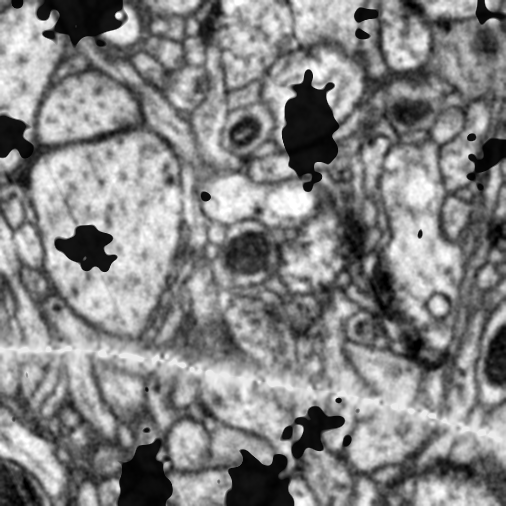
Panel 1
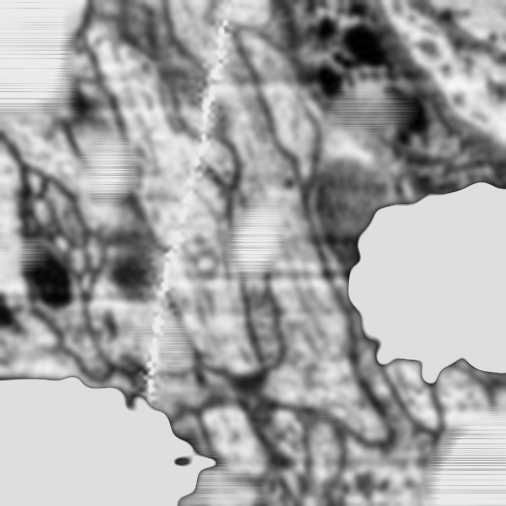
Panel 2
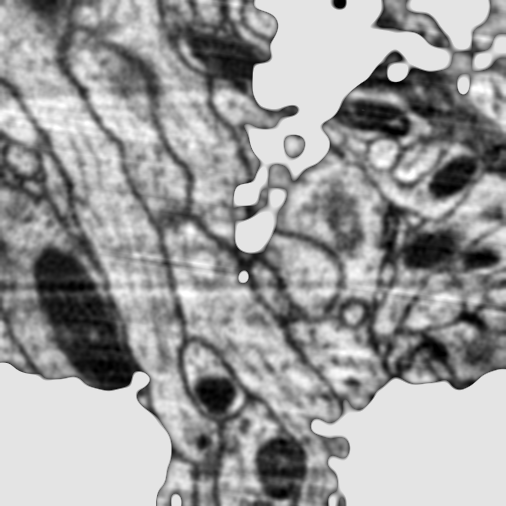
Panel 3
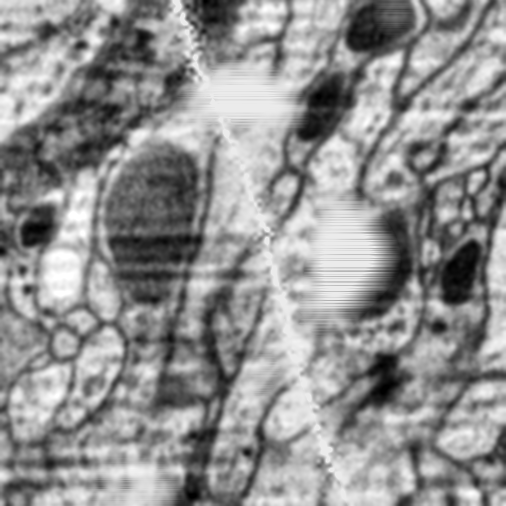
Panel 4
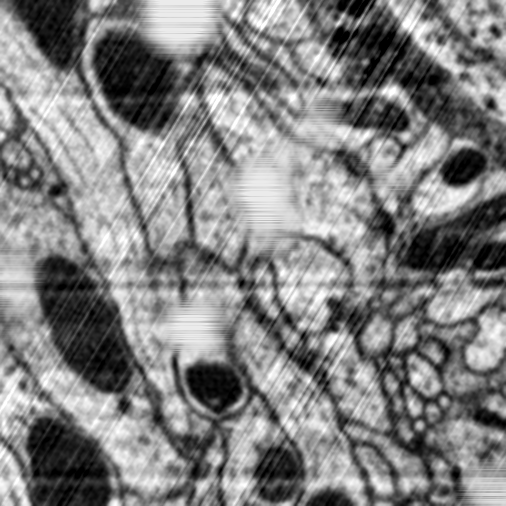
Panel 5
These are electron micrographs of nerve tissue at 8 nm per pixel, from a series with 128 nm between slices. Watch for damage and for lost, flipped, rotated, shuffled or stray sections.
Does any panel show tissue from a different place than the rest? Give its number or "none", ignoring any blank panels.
1

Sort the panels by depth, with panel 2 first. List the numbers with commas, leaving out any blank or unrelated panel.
2, 4, 3, 5

